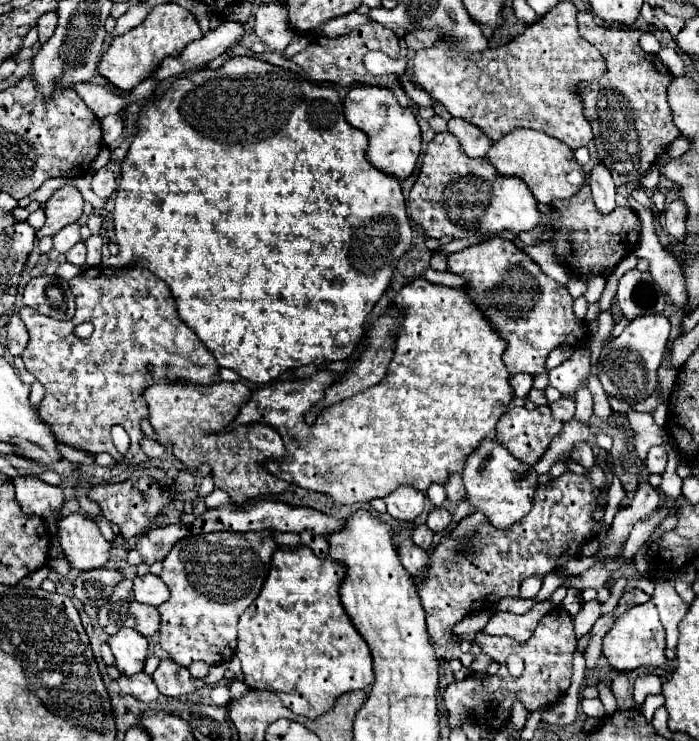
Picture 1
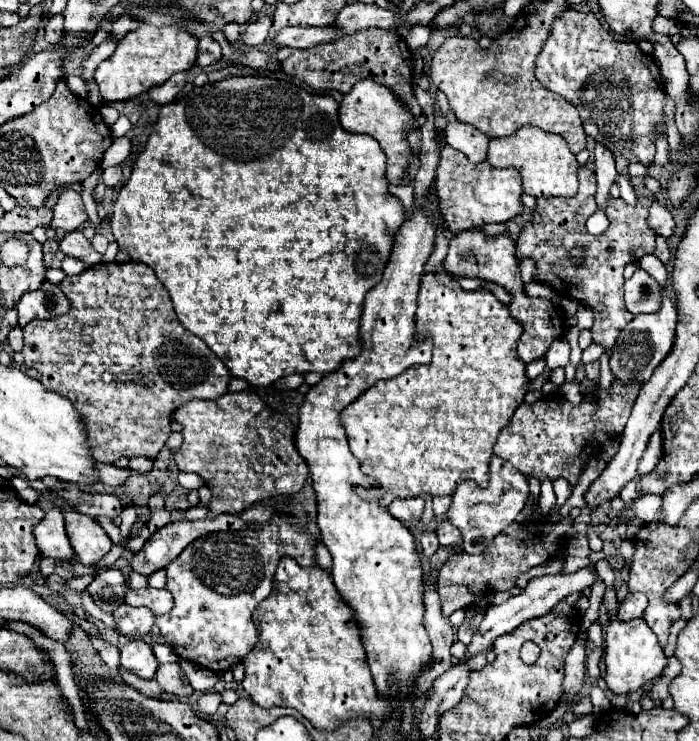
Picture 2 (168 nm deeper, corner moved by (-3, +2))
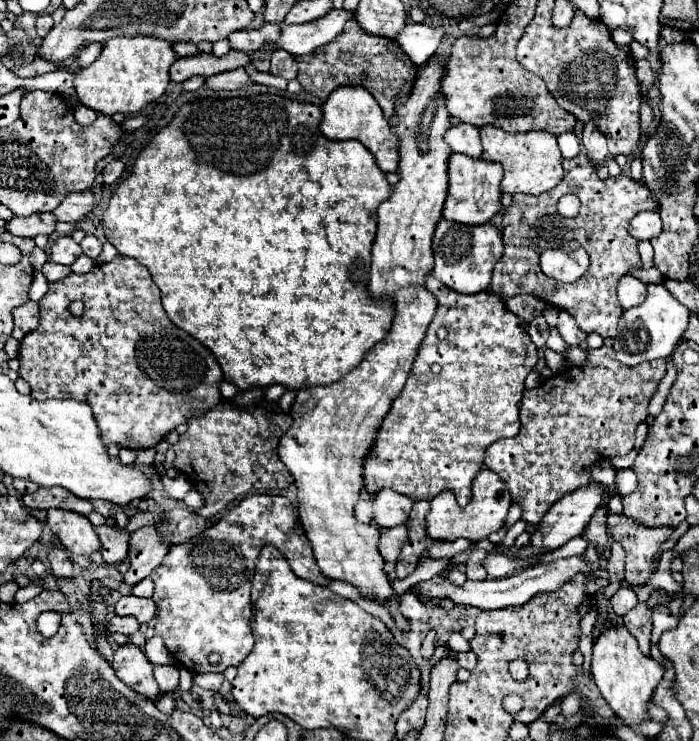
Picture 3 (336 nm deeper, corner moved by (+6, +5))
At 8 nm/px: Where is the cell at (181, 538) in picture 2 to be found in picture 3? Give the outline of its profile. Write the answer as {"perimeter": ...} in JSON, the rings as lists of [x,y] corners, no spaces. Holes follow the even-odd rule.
{"perimeter":[[[155,525],[141,527],[131,533],[129,541],[129,571],[123,575],[123,581],[129,585],[139,583],[149,577],[151,571],[163,561],[171,543],[157,531]]]}

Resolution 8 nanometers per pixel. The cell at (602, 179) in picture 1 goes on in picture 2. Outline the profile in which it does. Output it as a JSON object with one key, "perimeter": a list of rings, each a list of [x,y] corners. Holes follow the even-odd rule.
{"perimeter":[[[600,142],[594,148],[594,166],[596,166],[596,178],[598,178],[598,192],[596,192],[596,202],[600,210],[604,210],[610,186],[616,182],[618,172],[614,168],[614,158],[612,152],[606,146],[600,146]]]}

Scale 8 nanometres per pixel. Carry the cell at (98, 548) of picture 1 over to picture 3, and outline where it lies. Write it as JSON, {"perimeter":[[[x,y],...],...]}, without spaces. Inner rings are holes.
{"perimeter":[[[49,509],[47,523],[59,543],[73,555],[93,555],[101,549],[95,527],[87,517],[79,513],[65,509]]]}

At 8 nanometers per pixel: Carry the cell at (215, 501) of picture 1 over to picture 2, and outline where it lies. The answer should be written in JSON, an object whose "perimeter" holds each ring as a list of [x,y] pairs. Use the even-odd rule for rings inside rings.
{"perimeter":[[[194,506],[194,508],[188,508],[182,512],[182,520],[202,520],[208,516],[208,508],[204,506]]]}

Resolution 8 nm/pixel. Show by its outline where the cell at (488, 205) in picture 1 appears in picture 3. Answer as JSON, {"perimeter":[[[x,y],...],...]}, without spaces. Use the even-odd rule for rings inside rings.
{"perimeter":[[[453,153],[447,163],[447,175],[449,175],[449,189],[443,205],[443,219],[465,225],[483,225],[501,211],[501,179],[503,179],[501,163],[471,159]]]}

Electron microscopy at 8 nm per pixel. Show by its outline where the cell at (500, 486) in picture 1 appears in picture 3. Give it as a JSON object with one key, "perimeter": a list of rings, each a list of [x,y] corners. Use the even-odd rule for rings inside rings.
{"perimeter":[[[483,467],[473,481],[473,497],[465,507],[459,507],[453,491],[443,491],[431,499],[431,511],[427,515],[429,537],[447,539],[447,541],[455,541],[459,537],[469,541],[487,539],[493,531],[499,531],[503,527],[509,505],[511,505],[511,493],[507,491],[507,485],[503,483],[503,479],[499,479],[495,471]]]}

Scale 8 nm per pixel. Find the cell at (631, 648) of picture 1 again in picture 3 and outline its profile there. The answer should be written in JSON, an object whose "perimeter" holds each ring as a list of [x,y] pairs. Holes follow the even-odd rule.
{"perimeter":[[[609,623],[607,627],[603,627],[593,645],[591,675],[603,699],[609,703],[615,715],[625,721],[625,725],[649,719],[649,715],[645,713],[645,705],[653,697],[653,689],[657,687],[657,683],[663,679],[663,667],[639,651],[637,639],[629,633],[625,625]]]}

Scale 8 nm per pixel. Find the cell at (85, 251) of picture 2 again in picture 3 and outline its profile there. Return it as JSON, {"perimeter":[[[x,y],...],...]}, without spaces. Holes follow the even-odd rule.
{"perimeter":[[[59,237],[51,245],[51,261],[71,265],[81,255],[81,245],[75,243],[71,237]]]}

